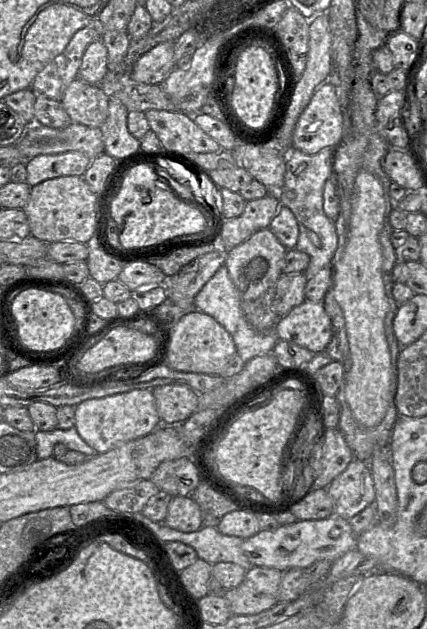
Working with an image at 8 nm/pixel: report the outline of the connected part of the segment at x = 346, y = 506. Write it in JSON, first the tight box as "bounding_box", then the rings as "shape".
{"bounding_box":[327,459,375,520],"shape":[[[353,459],[347,468],[327,487],[334,501],[334,515],[349,520],[375,501],[375,488],[367,462]]]}

